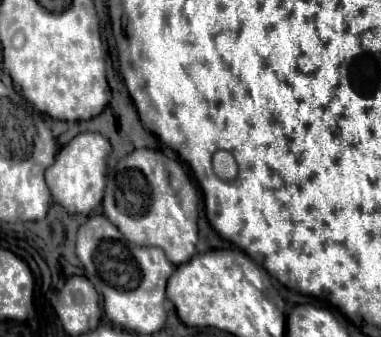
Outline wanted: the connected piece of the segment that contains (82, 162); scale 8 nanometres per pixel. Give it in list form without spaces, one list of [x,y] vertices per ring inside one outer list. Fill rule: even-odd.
[[[82,132],[74,136],[56,156],[56,162],[46,170],[46,184],[52,198],[72,214],[90,214],[100,206],[106,184],[106,156],[110,142],[98,132]]]

